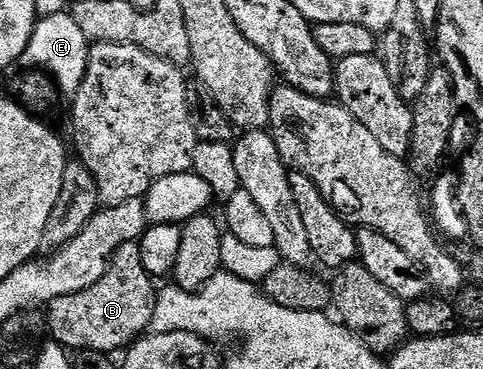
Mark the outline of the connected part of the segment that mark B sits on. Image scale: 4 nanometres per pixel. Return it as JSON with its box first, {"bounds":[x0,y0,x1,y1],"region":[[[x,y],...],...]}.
{"bounds":[44,241,156,353],"region":[[[138,241],[120,245],[110,268],[104,277],[100,277],[100,281],[96,281],[96,285],[80,293],[68,293],[68,297],[56,297],[49,303],[44,311],[44,323],[53,342],[74,353],[115,353],[129,348],[147,334],[154,312],[156,283],[141,265],[140,247]]]}

